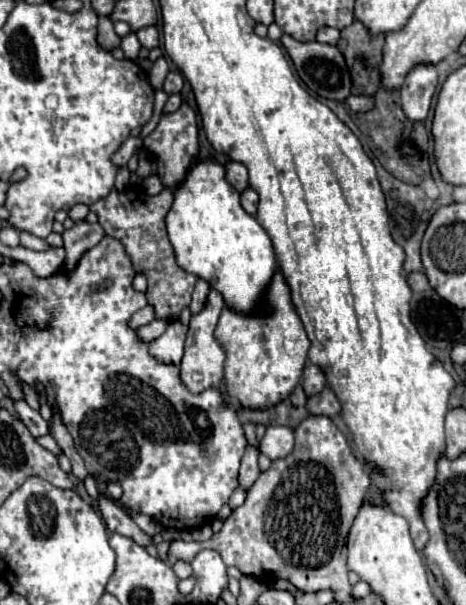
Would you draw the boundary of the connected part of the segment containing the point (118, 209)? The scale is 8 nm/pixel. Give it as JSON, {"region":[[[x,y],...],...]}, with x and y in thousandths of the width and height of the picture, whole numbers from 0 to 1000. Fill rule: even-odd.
{"region":[[[277,309],[268,316],[238,316],[230,326],[195,339],[195,349],[208,352],[225,388],[247,392],[264,402],[273,421],[281,425],[285,445],[311,451],[315,471],[315,501],[333,511],[333,524],[350,531],[380,531],[388,514],[406,507],[410,484],[423,458],[393,448],[371,421],[371,408],[358,395],[354,359],[371,339],[371,316],[350,312],[341,322],[320,326],[307,309]]]}

